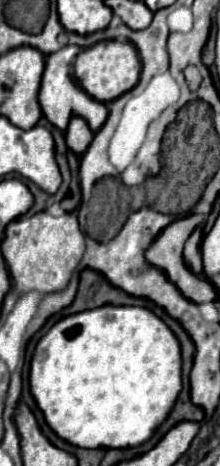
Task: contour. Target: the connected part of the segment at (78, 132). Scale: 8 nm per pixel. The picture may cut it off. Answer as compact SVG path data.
M73 117L71 127L67 129L65 141L67 141L67 147L75 155L81 155L89 147L89 143L93 141L93 131L89 129L89 125L81 117Z

